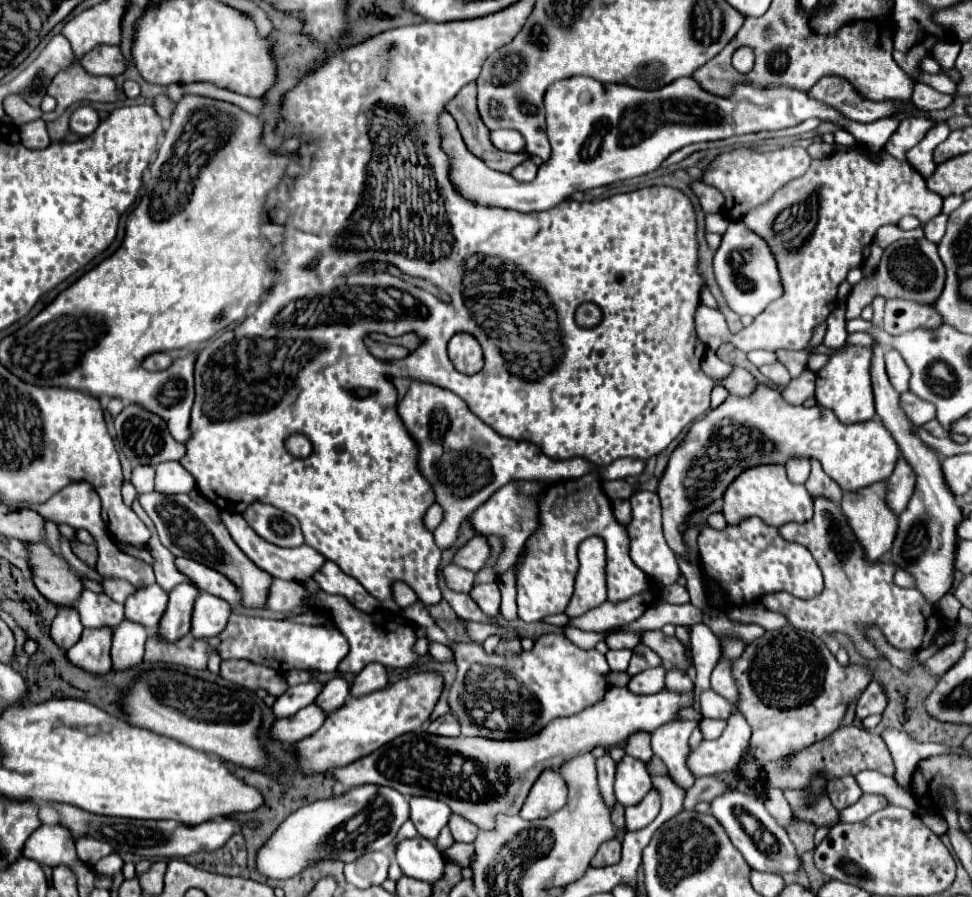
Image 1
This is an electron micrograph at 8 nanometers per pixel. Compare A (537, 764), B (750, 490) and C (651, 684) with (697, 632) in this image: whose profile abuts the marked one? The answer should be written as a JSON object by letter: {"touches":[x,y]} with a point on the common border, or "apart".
{"A":{"touches":[692,699]},"B":"apart","C":"apart"}

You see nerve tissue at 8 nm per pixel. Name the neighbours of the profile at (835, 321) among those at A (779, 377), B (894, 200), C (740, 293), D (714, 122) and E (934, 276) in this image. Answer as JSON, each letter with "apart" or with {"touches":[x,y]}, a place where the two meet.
{"A":"apart","B":{"touches":[830,312]},"C":"apart","D":"apart","E":{"touches":[845,311]}}

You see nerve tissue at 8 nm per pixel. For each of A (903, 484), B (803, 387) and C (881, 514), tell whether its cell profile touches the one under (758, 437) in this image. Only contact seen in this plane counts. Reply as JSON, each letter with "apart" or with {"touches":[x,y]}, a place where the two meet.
{"A":{"touches":[894,468]},"B":{"touches":[788,402]},"C":{"touches":[866,486]}}

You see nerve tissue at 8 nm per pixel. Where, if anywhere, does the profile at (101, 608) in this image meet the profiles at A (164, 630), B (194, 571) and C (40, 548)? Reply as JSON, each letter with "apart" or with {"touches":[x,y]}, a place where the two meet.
{"A":"apart","B":"apart","C":{"touches":[79,597]}}

